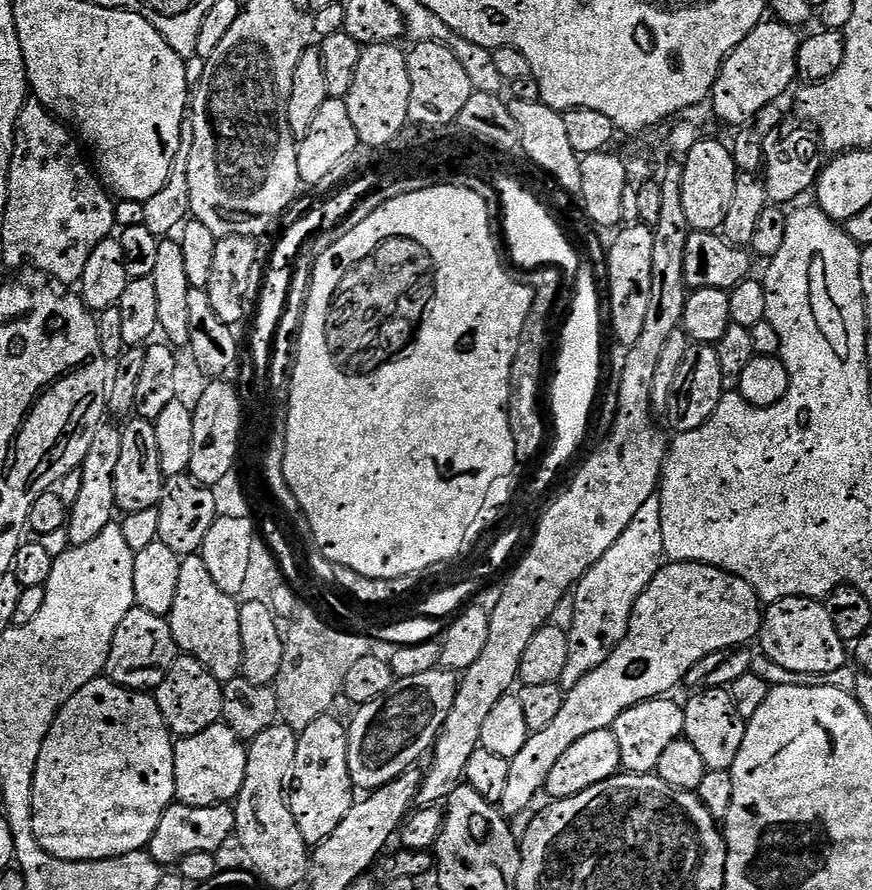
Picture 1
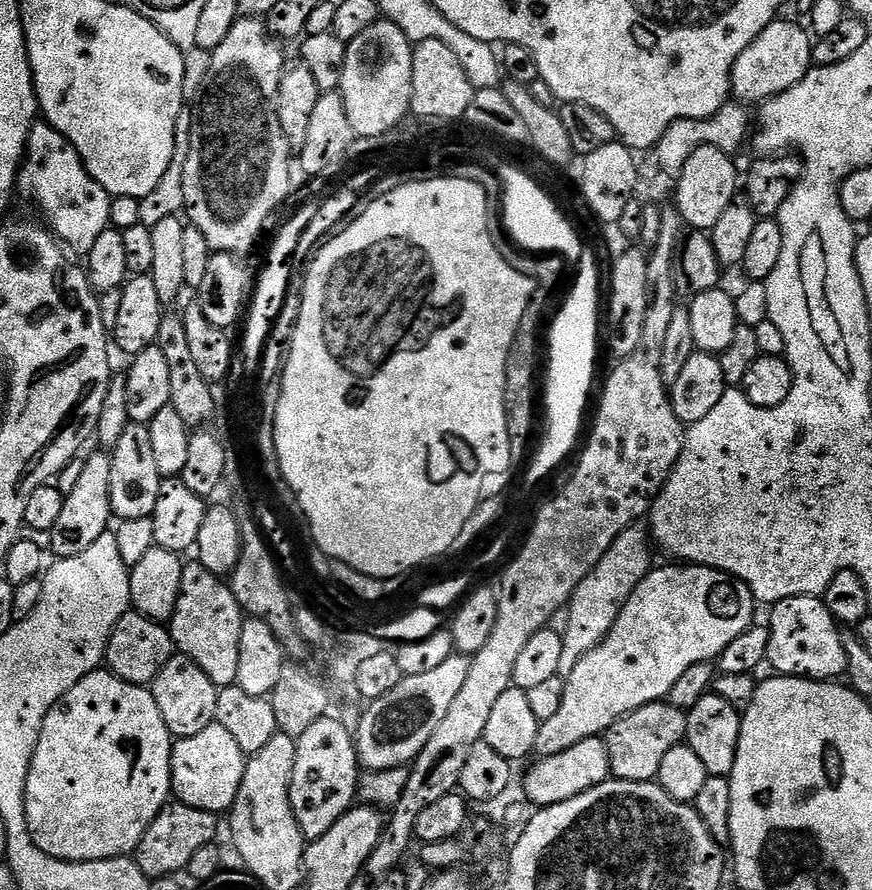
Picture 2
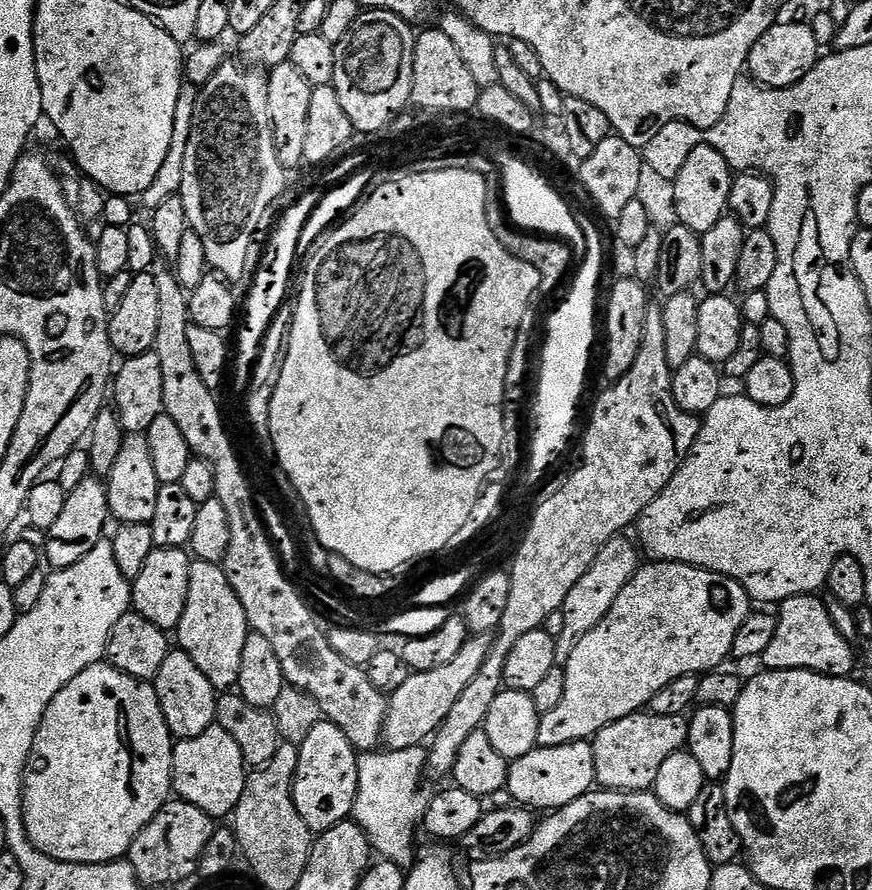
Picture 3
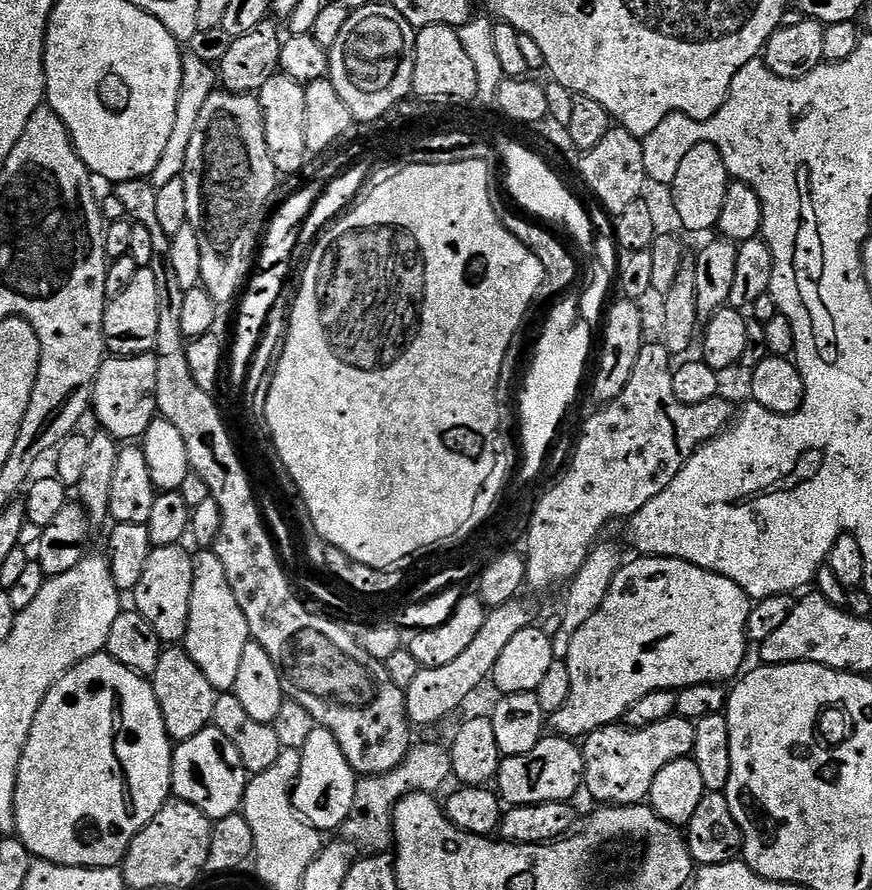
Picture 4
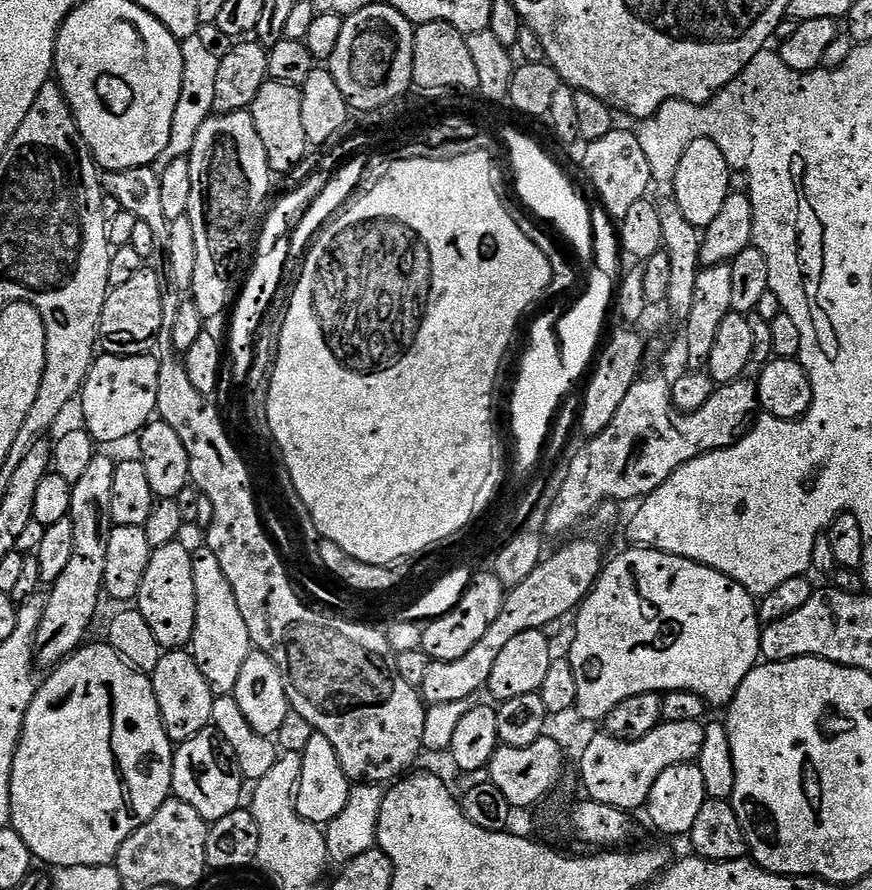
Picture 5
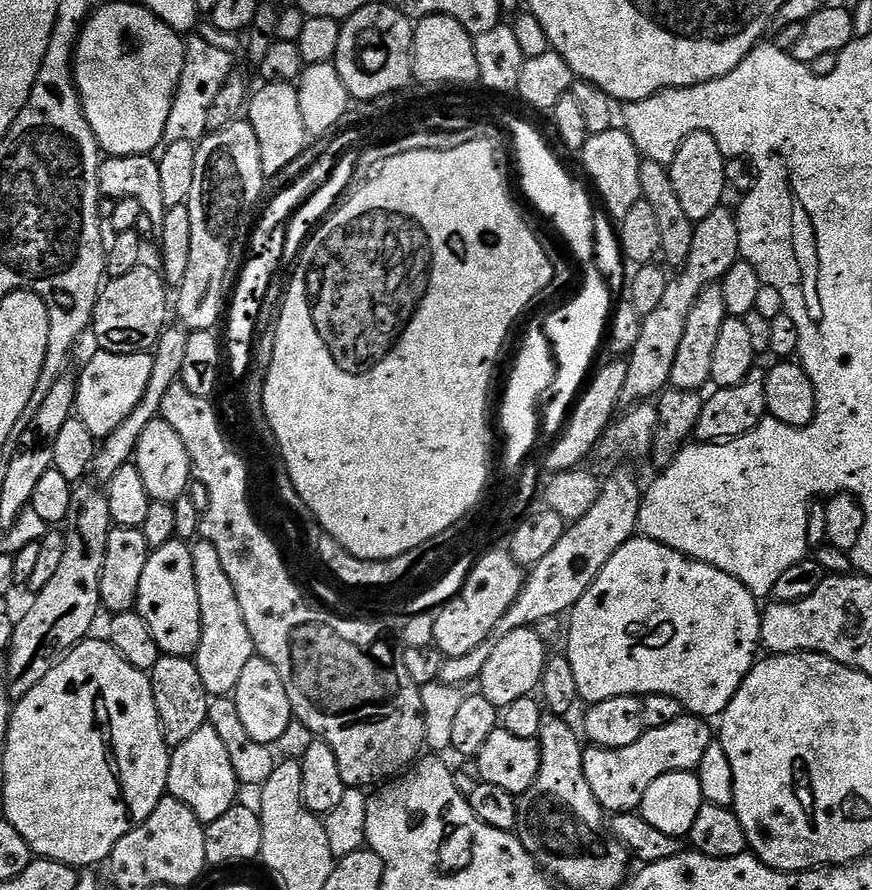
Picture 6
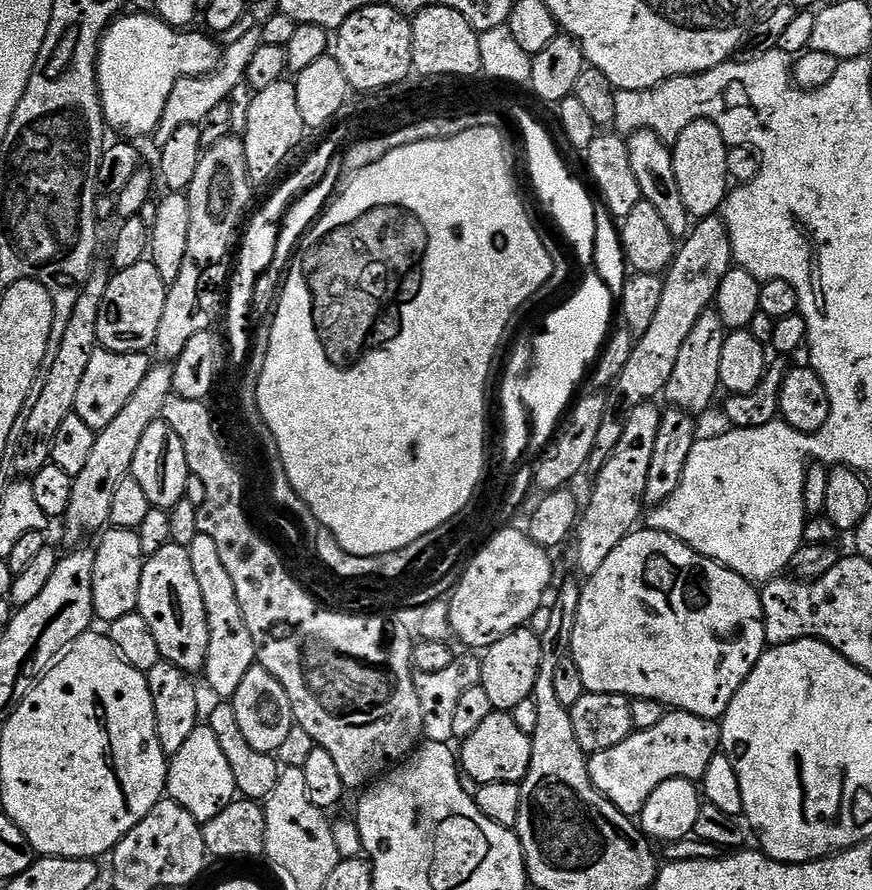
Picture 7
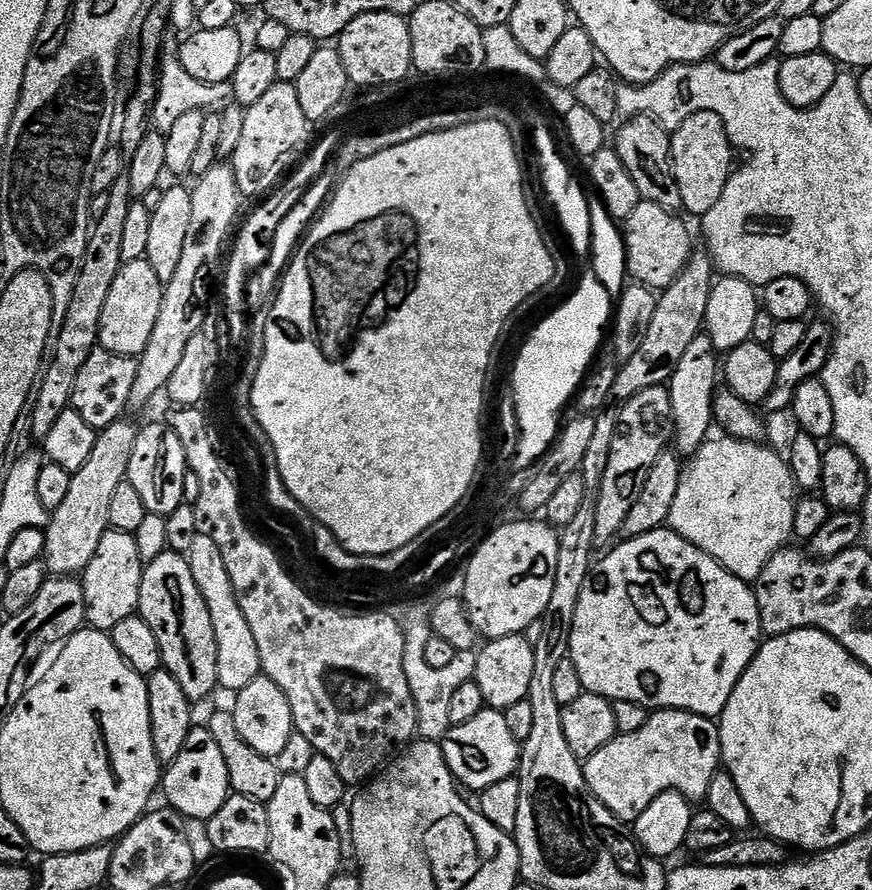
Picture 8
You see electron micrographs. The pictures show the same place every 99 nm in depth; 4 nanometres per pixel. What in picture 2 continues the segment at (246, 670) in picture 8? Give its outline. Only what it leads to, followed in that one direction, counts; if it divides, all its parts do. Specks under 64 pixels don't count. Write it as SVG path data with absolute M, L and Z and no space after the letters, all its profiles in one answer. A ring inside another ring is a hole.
M199 562L185 563L178 606L170 621L172 642L175 651L198 662L219 689L229 688L238 678L238 646L245 619L231 587L221 577L210 574Z

